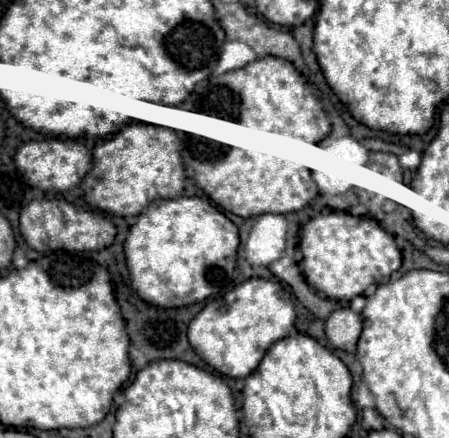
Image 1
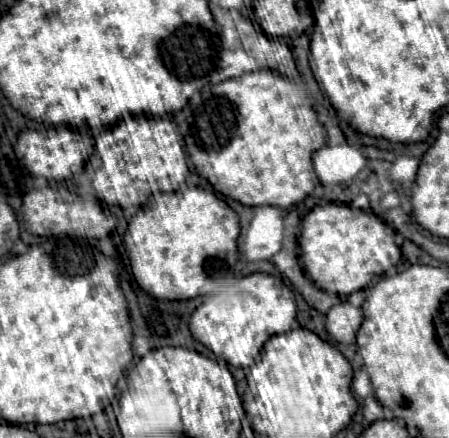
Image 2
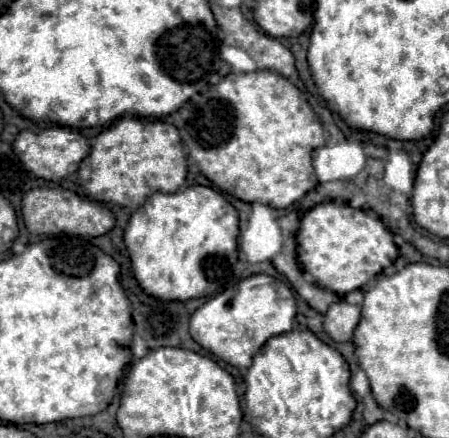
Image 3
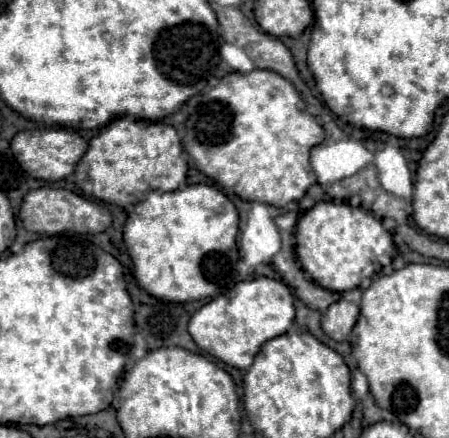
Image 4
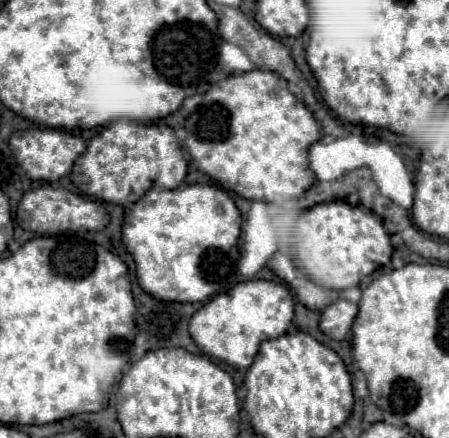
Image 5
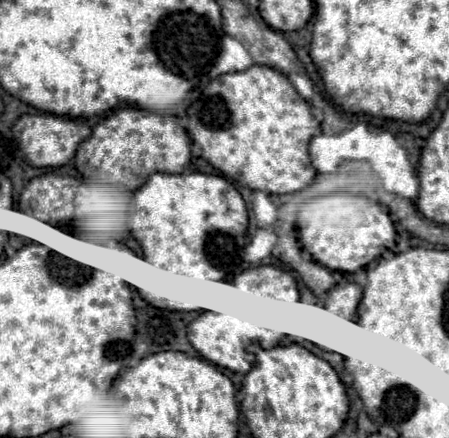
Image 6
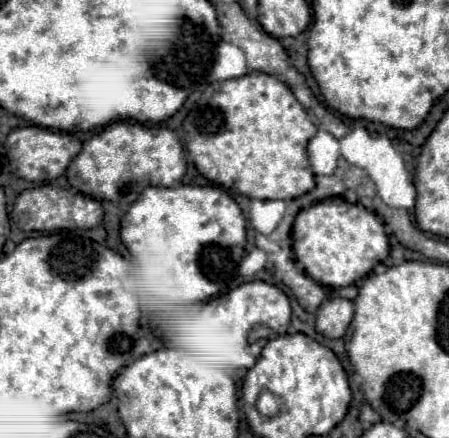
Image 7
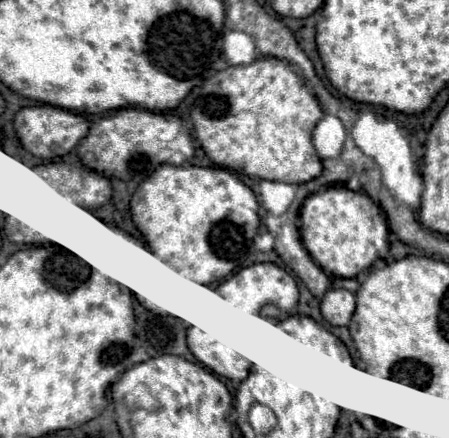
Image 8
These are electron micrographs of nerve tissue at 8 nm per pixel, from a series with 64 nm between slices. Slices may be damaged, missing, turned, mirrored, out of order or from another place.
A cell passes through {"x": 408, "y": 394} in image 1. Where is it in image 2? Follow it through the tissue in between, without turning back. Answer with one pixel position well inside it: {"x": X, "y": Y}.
{"x": 424, "y": 340}

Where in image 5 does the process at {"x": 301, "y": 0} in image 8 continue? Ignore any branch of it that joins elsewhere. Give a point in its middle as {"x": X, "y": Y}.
{"x": 282, "y": 9}

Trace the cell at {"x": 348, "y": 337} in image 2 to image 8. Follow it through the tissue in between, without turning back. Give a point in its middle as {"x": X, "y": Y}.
{"x": 336, "y": 308}

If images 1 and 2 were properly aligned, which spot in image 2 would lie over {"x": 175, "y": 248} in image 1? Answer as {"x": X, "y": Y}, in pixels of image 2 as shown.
{"x": 176, "y": 243}

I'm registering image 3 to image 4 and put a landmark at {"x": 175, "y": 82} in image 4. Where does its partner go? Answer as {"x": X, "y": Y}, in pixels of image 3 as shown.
{"x": 175, "y": 82}

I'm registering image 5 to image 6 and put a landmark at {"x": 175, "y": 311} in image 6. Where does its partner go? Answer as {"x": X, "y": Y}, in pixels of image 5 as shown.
{"x": 178, "y": 303}

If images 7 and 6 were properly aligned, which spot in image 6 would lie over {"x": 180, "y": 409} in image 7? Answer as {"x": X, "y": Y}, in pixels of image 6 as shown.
{"x": 179, "y": 411}

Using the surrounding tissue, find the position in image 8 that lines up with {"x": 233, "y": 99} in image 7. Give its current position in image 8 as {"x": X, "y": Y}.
{"x": 240, "y": 85}

